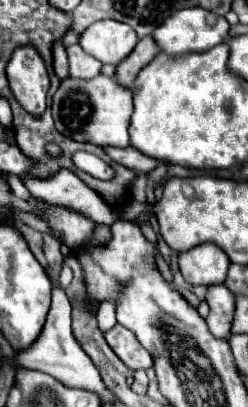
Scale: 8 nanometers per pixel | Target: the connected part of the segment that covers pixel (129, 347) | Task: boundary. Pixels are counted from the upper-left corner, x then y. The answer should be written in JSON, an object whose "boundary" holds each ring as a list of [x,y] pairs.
{"boundary":[[[116,325],[112,327],[104,339],[108,341],[110,349],[118,355],[118,359],[132,371],[138,371],[138,369],[150,369],[152,367],[152,357],[150,353],[138,343],[138,339],[134,337],[132,331],[128,331],[126,327],[122,325]]]}

